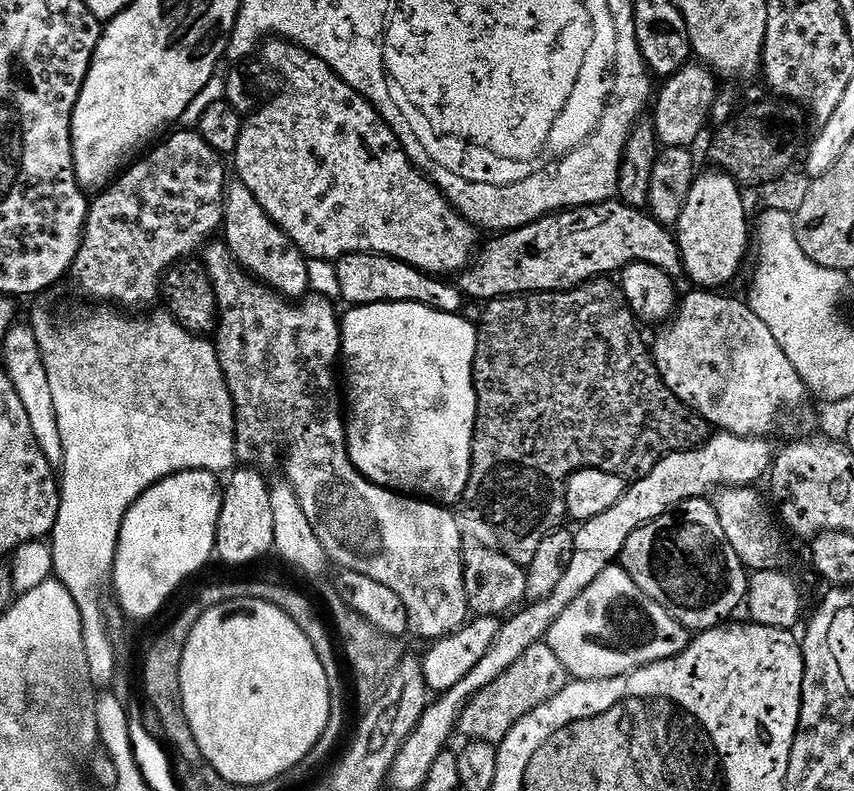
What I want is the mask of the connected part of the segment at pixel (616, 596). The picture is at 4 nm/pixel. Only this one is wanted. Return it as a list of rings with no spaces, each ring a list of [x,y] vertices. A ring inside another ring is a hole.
[[[611,566],[594,577],[578,598],[561,610],[548,630],[546,643],[563,667],[568,664],[566,671],[572,668],[569,677],[580,672],[580,680],[605,680],[645,664],[655,664],[680,651],[690,632],[668,616],[671,615],[660,605],[642,599],[639,585],[623,567]],[[600,664],[620,666],[617,670],[608,668],[608,672],[600,672]]]

